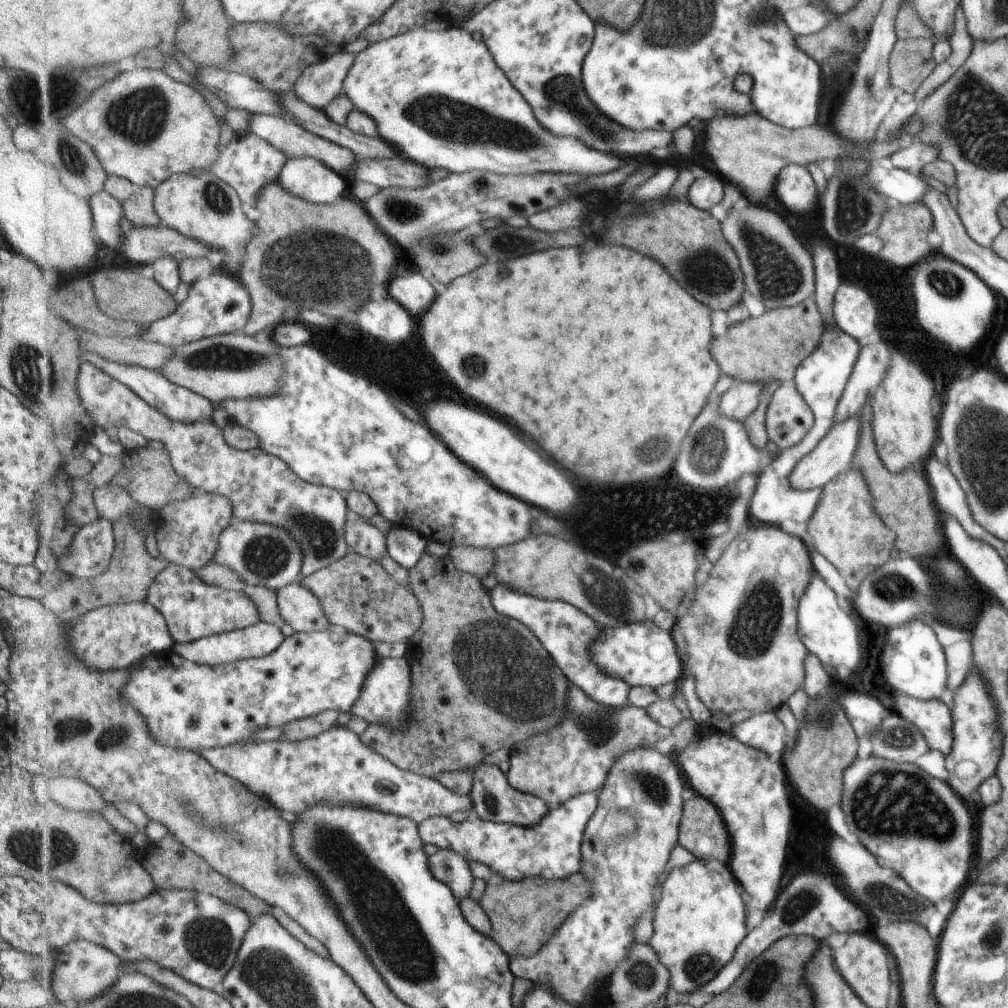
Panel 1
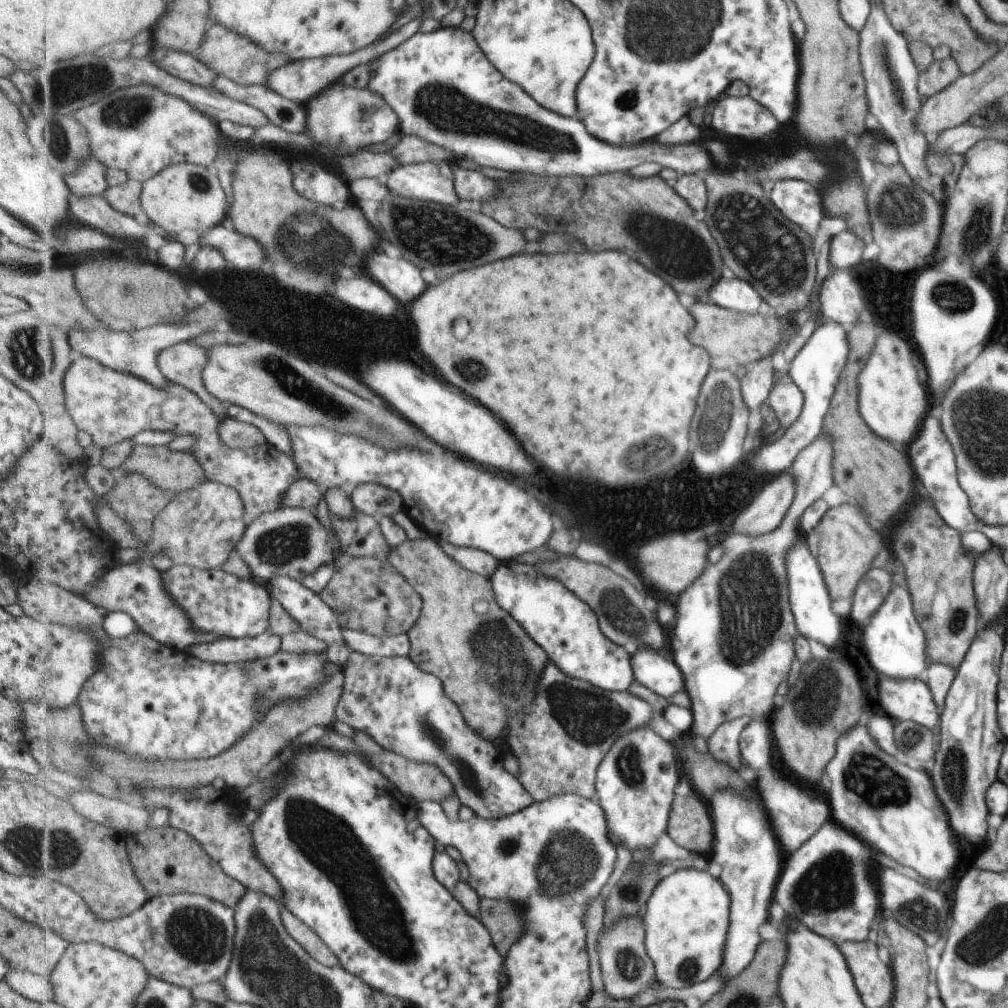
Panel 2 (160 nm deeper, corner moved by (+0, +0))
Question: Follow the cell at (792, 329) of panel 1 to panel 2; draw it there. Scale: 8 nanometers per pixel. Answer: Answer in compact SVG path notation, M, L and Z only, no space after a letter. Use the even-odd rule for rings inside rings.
M710 301L697 304L693 308L693 316L697 318L695 330L689 334L693 338L693 342L699 342L705 346L711 359L711 368L729 369L732 373L739 365L748 368L757 359L775 352L773 349L786 332L777 316L734 311L717 306ZM701 324L705 328L701 328Z

